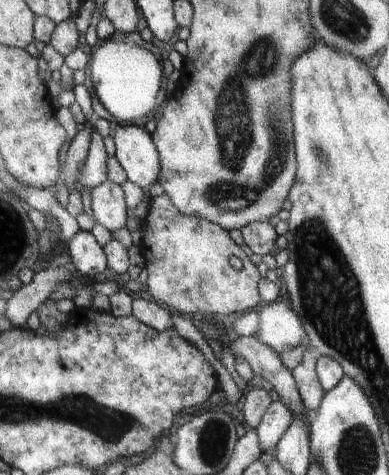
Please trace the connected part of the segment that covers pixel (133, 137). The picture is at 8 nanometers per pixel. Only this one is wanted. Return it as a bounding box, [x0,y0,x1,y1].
[113,123,161,192]

